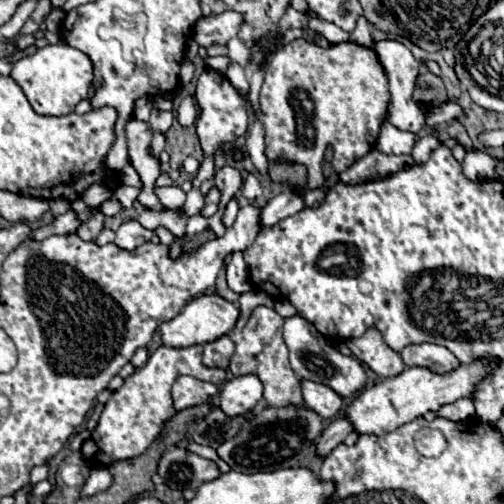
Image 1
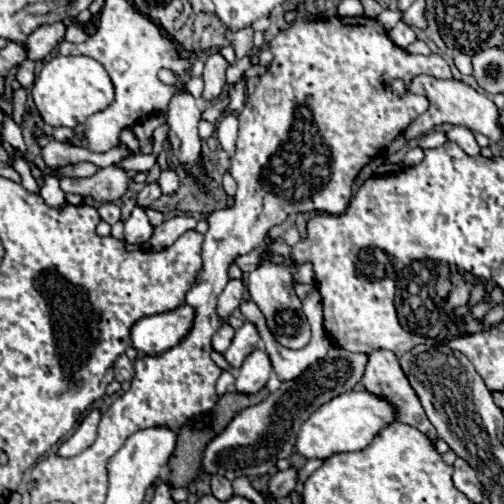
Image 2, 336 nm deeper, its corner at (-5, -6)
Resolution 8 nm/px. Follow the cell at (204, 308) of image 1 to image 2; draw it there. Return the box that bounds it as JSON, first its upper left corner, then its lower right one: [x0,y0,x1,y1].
[131,306,193,354]

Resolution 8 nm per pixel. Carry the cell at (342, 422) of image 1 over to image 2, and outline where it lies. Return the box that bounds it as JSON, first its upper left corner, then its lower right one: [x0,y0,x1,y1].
[269,466,299,498]

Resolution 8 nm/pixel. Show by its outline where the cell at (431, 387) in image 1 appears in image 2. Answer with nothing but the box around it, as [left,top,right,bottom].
[295,390,397,458]

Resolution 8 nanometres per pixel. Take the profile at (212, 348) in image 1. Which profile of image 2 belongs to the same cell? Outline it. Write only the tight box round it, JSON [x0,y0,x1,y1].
[213,322,235,354]

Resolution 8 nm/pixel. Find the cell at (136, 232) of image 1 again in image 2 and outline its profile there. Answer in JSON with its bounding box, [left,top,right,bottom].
[125,206,153,244]

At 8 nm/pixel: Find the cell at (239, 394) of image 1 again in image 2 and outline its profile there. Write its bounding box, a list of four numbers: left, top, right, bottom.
[235,350,273,394]

